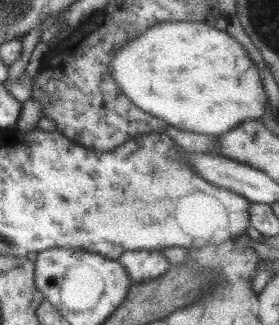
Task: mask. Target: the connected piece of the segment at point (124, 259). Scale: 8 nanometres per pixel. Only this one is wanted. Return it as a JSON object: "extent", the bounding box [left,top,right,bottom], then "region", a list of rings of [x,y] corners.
{"extent":[118,250,171,283],"region":[[[160,250],[125,251],[118,261],[125,267],[133,283],[156,280],[171,267]]]}

